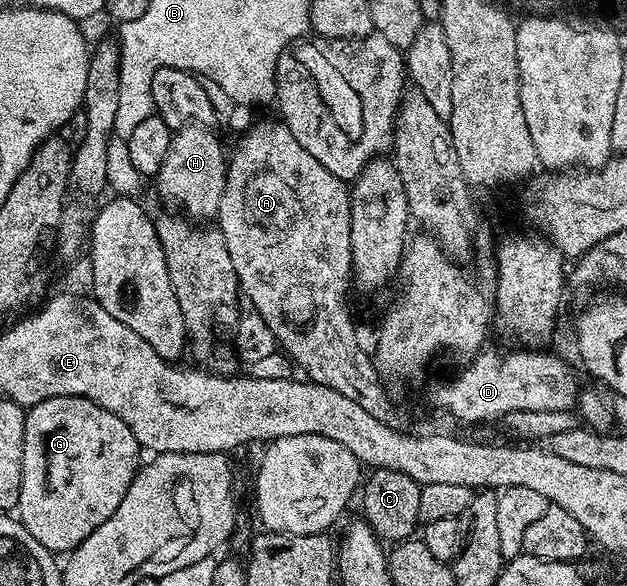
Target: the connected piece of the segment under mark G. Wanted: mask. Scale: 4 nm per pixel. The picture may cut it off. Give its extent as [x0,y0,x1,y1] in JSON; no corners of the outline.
[16,396,140,552]

